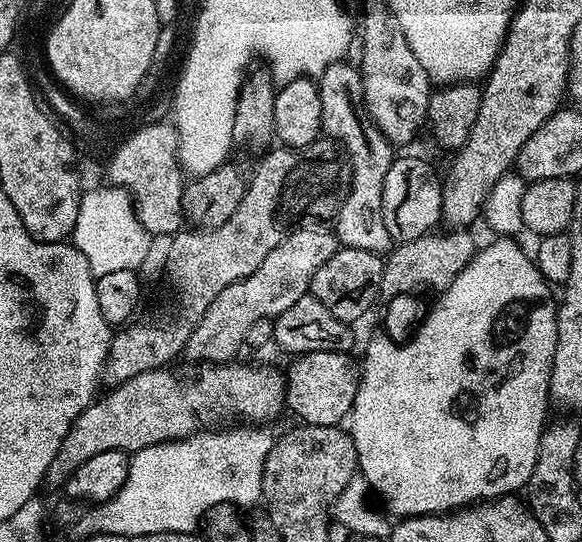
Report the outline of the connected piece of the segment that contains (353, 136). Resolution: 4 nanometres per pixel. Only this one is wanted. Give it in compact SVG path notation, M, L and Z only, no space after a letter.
M343 60L341 62L333 62L328 68L324 68L324 72L317 79L318 91L320 92L320 120L322 121L322 134L325 135L327 139L333 140L338 143L339 147L344 151L345 157L348 159L348 165L350 168L350 190L346 194L346 199L342 201L342 206L338 210L338 216L336 221L333 223L332 230L333 233L337 235L337 241L341 243L342 246L351 246L352 248L360 248L364 252L372 252L379 256L385 255L387 251L391 249L392 239L388 228L384 224L384 212L382 211L382 197L384 196L384 176L388 176L388 168L394 162L396 157L396 150L389 139L386 137L383 131L378 130L374 123L371 122L370 118L367 117L367 112L365 104L363 102L363 88L362 88L362 78L359 74L359 67L352 64L349 66L349 61Z

